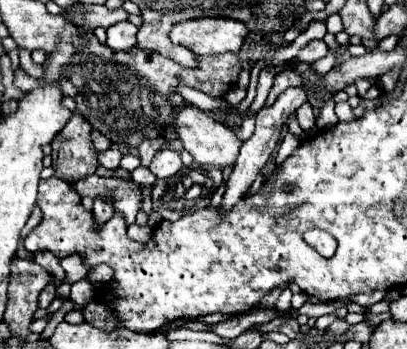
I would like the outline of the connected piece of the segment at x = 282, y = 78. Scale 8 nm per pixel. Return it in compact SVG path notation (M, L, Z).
M286 68L286 70L282 70L282 72L278 72L278 74L276 74L276 78L274 78L274 86L272 86L272 90L270 90L268 98L266 98L266 106L274 104L274 102L276 102L276 98L278 98L278 94L280 94L280 92L284 92L286 88L290 88L290 86L294 86L294 88L305 86L305 81L302 80L302 76L300 76L298 72L294 72L294 70Z

